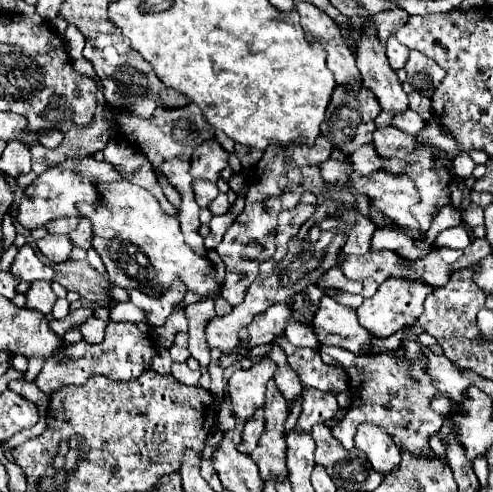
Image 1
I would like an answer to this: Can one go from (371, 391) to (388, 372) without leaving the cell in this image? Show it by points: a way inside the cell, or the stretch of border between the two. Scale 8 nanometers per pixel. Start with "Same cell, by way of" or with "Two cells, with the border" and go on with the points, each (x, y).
Same cell, by way of (381, 385)

